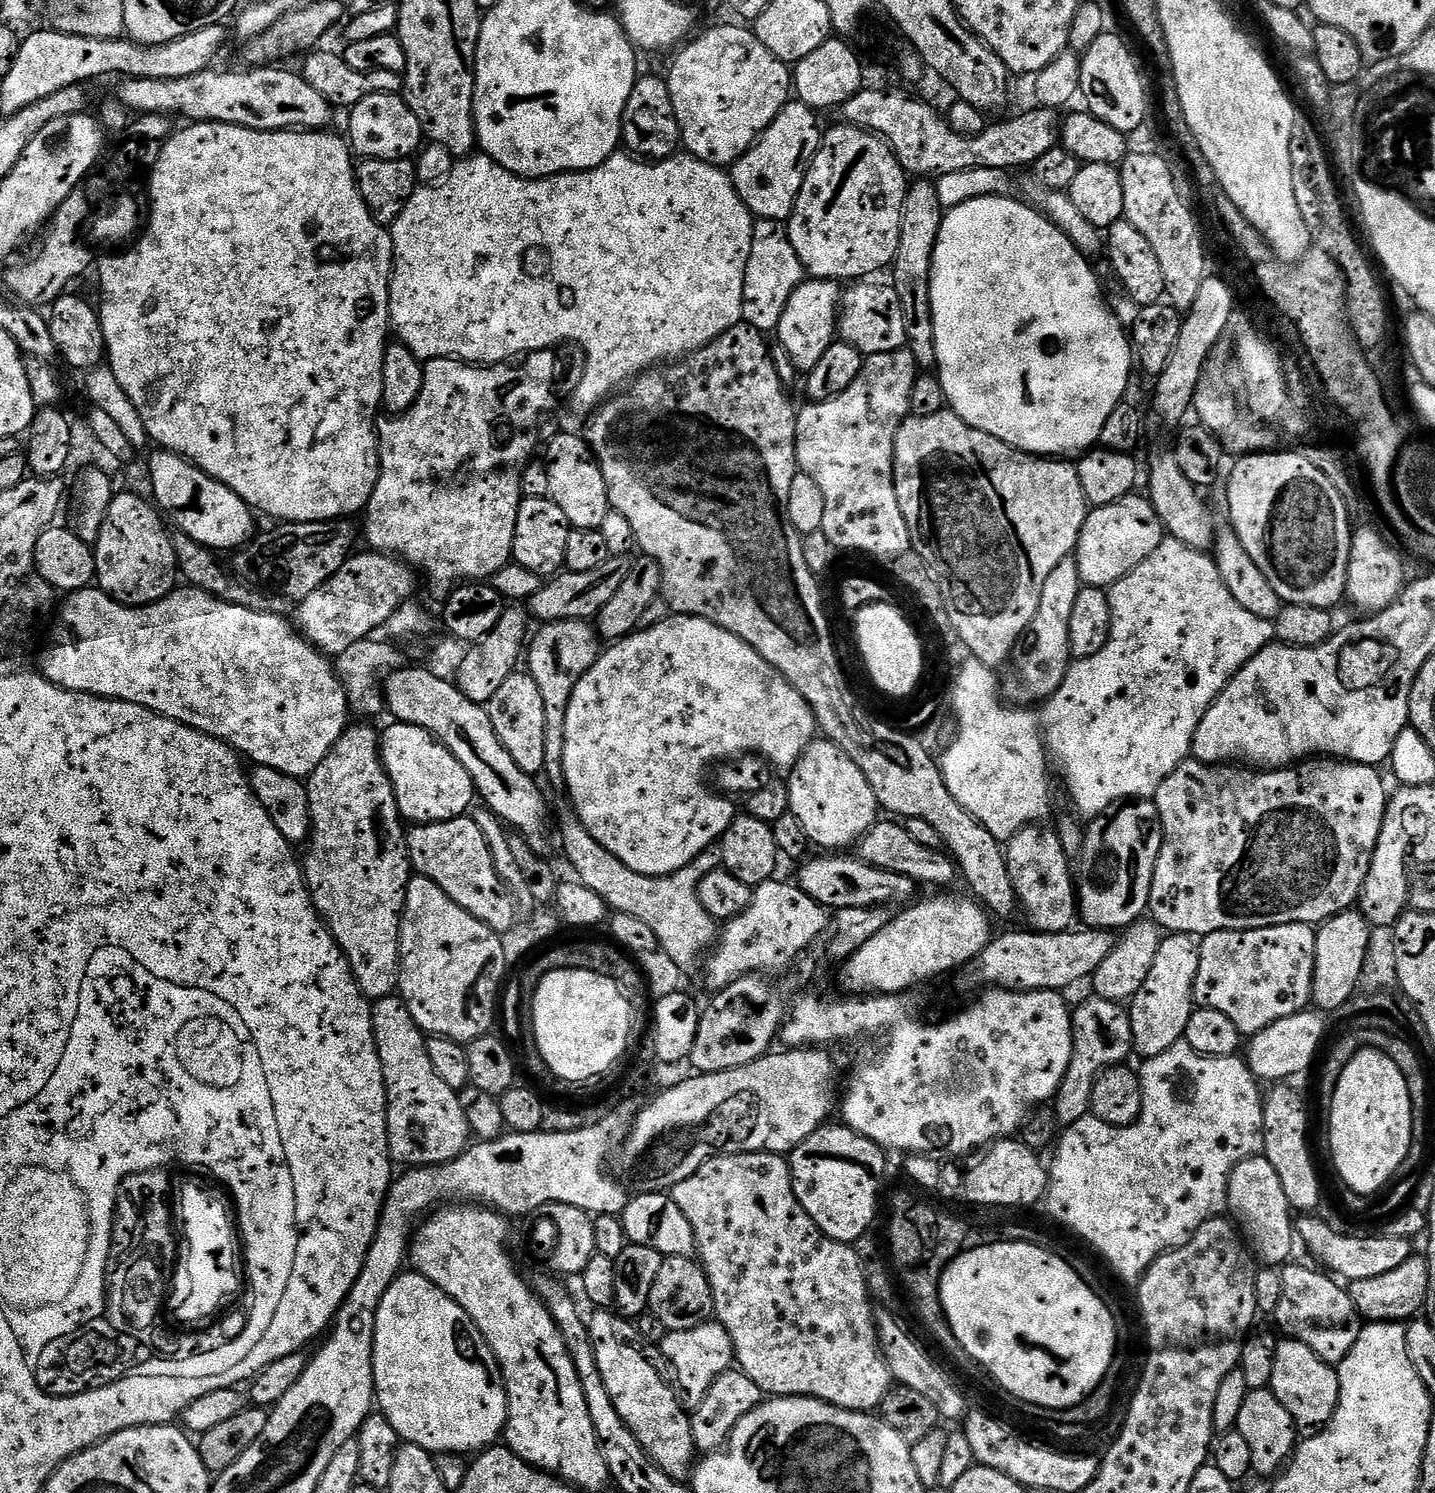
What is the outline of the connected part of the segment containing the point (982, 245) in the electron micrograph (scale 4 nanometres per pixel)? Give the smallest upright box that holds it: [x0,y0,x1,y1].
[930,195,1134,458]

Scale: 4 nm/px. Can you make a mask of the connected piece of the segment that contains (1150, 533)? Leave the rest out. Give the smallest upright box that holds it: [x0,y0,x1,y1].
[1074,495,1164,589]

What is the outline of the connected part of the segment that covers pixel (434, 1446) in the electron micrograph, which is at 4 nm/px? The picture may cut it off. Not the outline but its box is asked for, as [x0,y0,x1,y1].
[372,1270,508,1454]

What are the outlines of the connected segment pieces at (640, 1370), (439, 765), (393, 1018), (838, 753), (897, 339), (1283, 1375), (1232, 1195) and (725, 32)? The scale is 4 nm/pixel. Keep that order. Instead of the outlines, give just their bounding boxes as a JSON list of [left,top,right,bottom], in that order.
[[587,1310,696,1477],[380,722,474,825],[372,995,470,1165],[787,738,878,850],[838,282,907,358],[1270,1338,1340,1434],[1227,1154,1294,1265],[666,24,793,166]]

